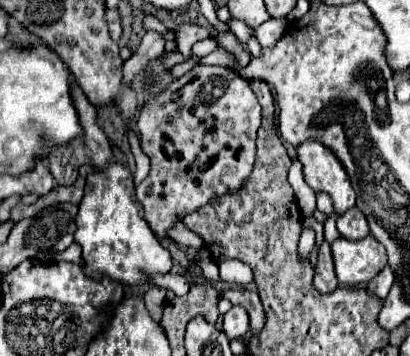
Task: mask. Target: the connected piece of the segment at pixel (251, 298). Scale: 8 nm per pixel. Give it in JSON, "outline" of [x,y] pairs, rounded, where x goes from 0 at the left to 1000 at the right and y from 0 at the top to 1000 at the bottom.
{"outline":[[[563,806],[563,812],[544,812],[539,834],[559,840],[568,857],[598,862],[602,879],[607,879],[607,896],[612,896],[612,935],[632,935],[632,924],[646,907],[646,879],[641,879],[632,829],[622,817],[598,812],[598,806],[588,806],[588,812],[583,806]]]}

